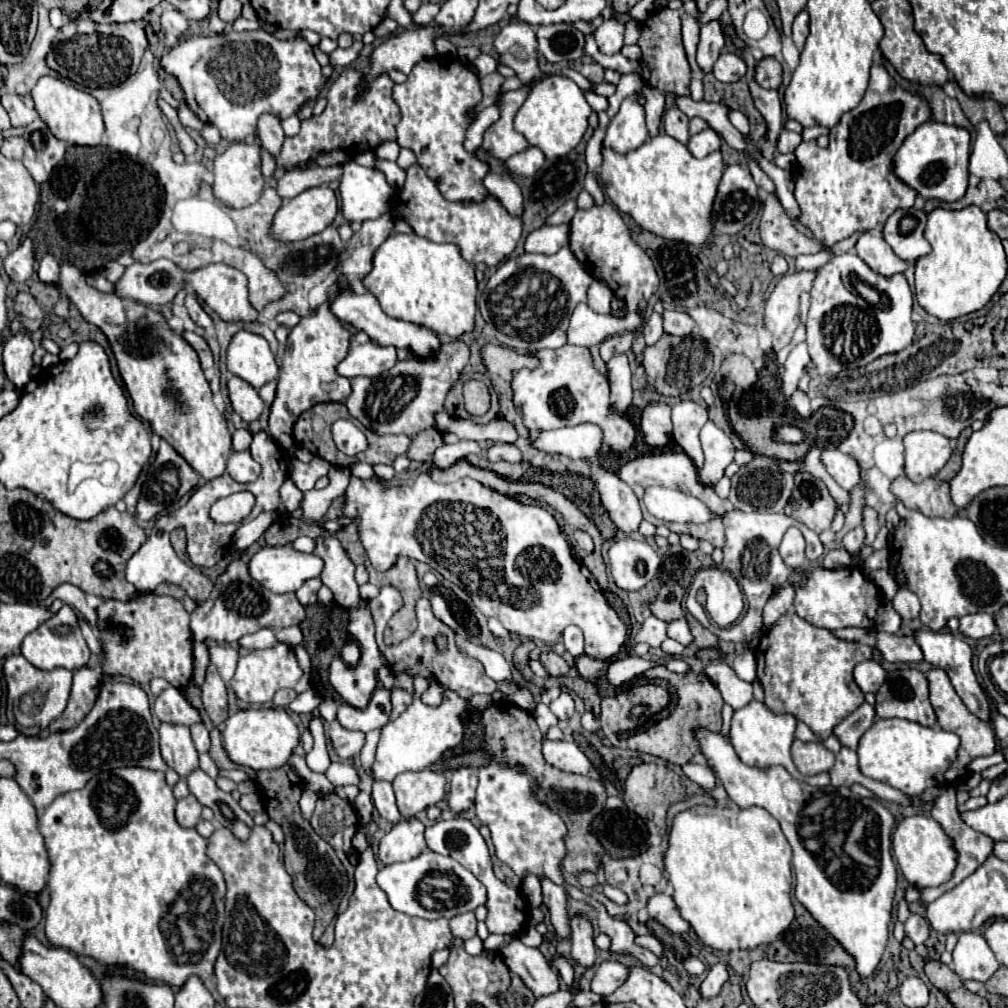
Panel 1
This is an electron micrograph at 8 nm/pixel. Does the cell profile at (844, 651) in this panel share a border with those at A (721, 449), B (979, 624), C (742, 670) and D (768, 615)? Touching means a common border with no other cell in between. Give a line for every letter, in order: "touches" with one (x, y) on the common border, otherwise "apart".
A: apart
B: apart
C: touches (756, 663)
D: touches (781, 615)

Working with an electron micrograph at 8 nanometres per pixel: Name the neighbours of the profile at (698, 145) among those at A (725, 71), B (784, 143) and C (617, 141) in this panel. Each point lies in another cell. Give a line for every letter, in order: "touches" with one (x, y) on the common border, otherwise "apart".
A: apart
B: apart
C: apart

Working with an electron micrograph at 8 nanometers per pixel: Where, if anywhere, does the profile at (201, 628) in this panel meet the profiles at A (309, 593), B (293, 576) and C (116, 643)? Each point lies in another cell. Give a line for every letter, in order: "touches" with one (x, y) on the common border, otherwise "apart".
A: touches (299, 601)
B: touches (262, 584)
C: touches (190, 628)

